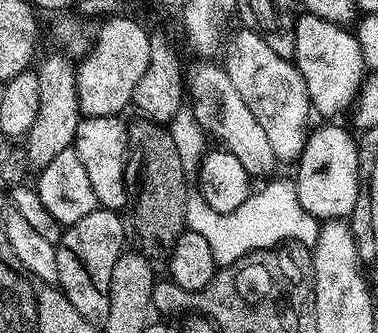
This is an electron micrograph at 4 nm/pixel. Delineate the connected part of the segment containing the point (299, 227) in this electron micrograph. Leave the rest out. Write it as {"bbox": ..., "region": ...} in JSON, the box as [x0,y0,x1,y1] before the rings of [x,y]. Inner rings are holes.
{"bbox":[184,178,320,267],"region":[[[275,178],[268,181],[267,187],[261,191],[258,189],[241,206],[237,206],[235,210],[229,212],[215,210],[205,202],[200,194],[193,194],[188,197],[184,225],[188,231],[200,234],[201,238],[208,243],[209,250],[211,250],[214,262],[218,267],[239,260],[247,251],[246,248],[257,242],[255,241],[257,230],[261,230],[259,244],[263,248],[275,247],[276,244],[288,239],[295,240],[307,247],[312,247],[315,244],[316,238],[319,236],[320,223],[318,219],[309,215],[301,206],[294,179],[279,179]]]}

